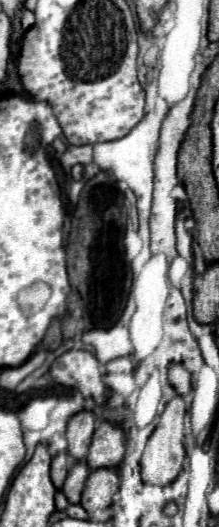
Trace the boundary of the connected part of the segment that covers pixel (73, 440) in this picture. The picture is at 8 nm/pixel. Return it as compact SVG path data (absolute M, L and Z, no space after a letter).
M78 411L68 421L66 437L68 437L68 451L76 459L84 459L96 429L96 417L92 411Z

